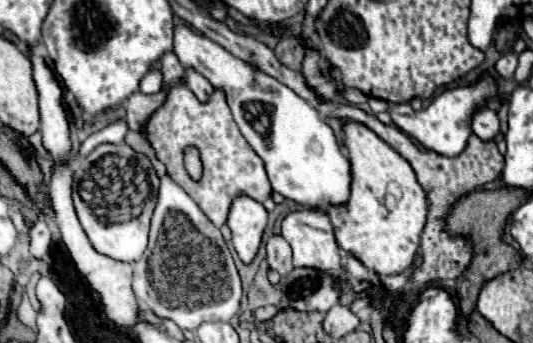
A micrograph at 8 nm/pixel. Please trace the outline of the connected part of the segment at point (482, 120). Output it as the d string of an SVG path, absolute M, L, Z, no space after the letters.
M482 108L472 116L472 132L482 140L492 140L500 130L498 116L490 108Z

